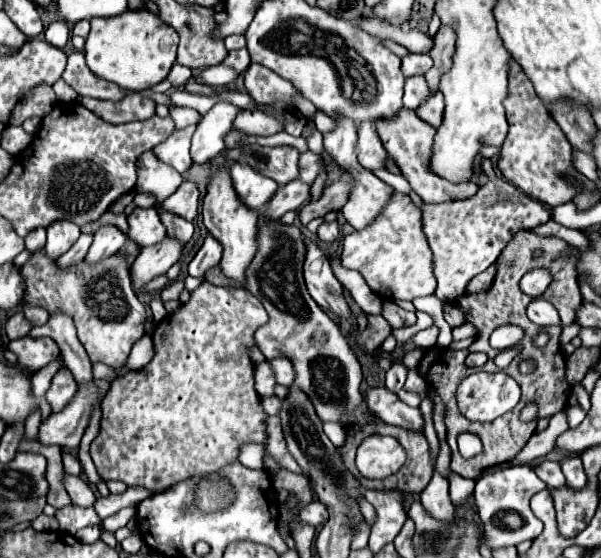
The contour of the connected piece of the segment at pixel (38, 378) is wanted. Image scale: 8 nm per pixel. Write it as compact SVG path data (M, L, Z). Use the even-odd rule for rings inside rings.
M61 357L41 368L31 376L32 391L41 409L42 421L46 420L52 413L51 407L45 401L45 393L50 387L50 382L61 366Z

